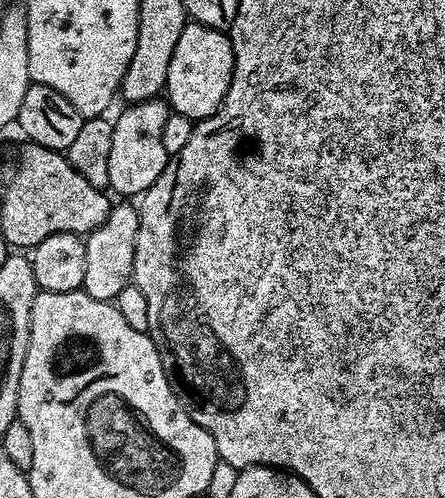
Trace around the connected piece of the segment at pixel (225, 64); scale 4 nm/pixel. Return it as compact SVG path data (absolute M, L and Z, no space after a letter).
M196 22L186 23L183 34L179 34L179 42L175 42L171 66L167 66L164 95L170 109L194 122L214 116L225 100L232 77L233 42L228 35L219 28L208 28Z

